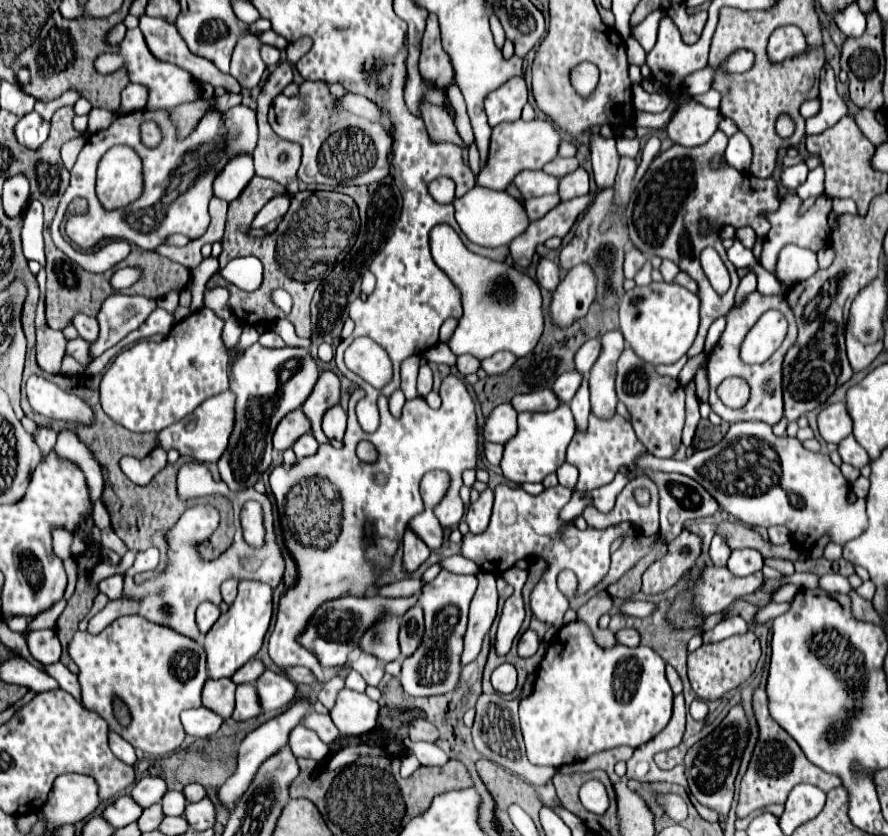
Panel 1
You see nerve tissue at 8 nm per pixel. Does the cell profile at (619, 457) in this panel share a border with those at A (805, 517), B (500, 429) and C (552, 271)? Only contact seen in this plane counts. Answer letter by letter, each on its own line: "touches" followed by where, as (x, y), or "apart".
A: touches (597, 487)
B: apart
C: apart

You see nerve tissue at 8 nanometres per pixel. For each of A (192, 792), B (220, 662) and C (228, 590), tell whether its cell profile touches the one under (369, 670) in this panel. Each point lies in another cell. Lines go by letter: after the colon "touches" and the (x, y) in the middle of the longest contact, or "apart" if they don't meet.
A: apart
B: apart
C: apart

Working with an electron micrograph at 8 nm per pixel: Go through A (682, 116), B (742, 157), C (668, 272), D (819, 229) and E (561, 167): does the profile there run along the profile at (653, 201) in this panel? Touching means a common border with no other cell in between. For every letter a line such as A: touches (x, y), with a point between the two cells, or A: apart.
A: touches (695, 146)
B: touches (736, 169)
C: touches (673, 262)
D: touches (769, 220)
E: apart

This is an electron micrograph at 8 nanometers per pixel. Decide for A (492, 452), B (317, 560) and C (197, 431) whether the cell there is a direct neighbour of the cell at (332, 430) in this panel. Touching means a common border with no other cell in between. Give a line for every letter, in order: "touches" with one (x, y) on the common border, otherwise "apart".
A: apart
B: touches (346, 425)
C: apart

